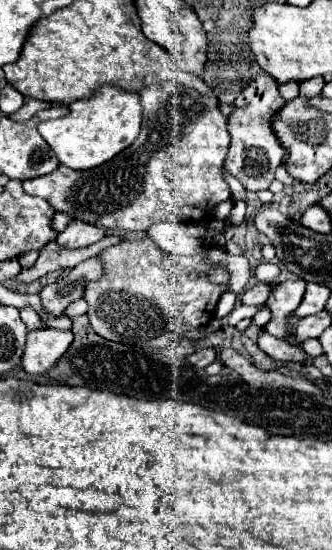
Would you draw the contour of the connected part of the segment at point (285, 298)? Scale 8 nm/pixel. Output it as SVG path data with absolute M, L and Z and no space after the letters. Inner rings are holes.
M295 278L295 280L285 280L281 284L277 284L269 298L267 298L267 308L271 310L273 318L271 322L265 326L265 330L273 336L279 336L291 344L297 344L291 338L291 332L287 328L287 318L291 316L291 312L301 304L305 294L305 280Z

